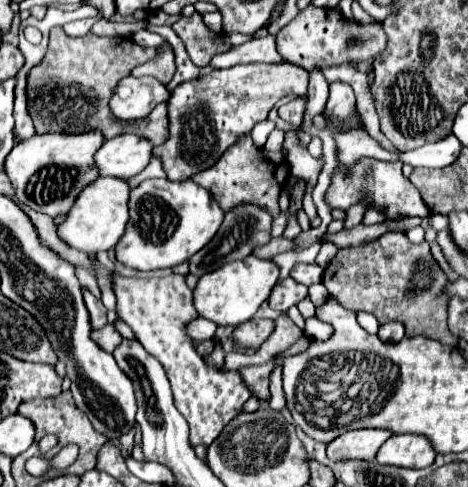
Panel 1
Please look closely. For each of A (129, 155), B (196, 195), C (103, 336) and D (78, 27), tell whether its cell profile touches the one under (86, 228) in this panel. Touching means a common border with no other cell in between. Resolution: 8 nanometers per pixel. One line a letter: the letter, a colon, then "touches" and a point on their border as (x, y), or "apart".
A: touches (115, 177)
B: touches (127, 220)
C: apart
D: apart

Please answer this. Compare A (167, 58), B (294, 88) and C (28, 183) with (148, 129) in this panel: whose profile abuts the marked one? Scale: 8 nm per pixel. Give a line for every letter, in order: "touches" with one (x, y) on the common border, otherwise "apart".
A: touches (146, 61)
B: touches (168, 127)
C: touches (73, 132)

